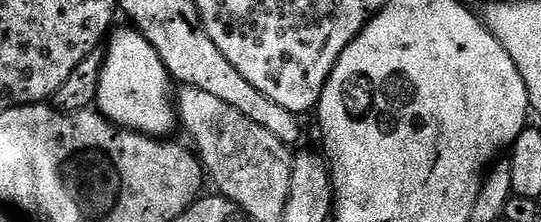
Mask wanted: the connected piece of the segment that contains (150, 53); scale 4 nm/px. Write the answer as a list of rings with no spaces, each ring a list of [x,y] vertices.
[[[117,28],[111,34],[112,51],[108,57],[106,55],[100,80],[99,112],[121,129],[133,129],[136,133],[144,133],[157,139],[167,138],[171,134],[168,132],[178,125],[177,106],[175,109],[168,98],[168,68],[158,51],[139,29],[127,28]]]

